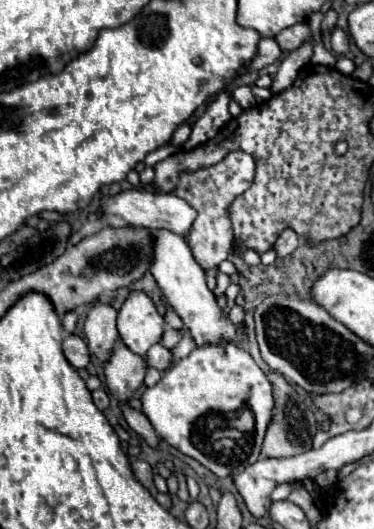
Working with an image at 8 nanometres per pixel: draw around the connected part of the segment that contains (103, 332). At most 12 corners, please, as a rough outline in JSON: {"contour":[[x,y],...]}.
{"contour":[[96,304],[84,324],[90,352],[100,364],[118,340],[116,310]]}

